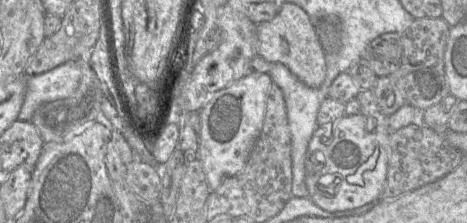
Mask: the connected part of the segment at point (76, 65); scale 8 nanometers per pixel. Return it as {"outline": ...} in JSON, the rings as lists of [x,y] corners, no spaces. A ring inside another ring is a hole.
{"outline":[[[68,61],[45,73],[27,76],[25,99],[18,120],[31,121],[35,110],[42,104],[71,97],[79,87],[81,71],[82,61]]]}

